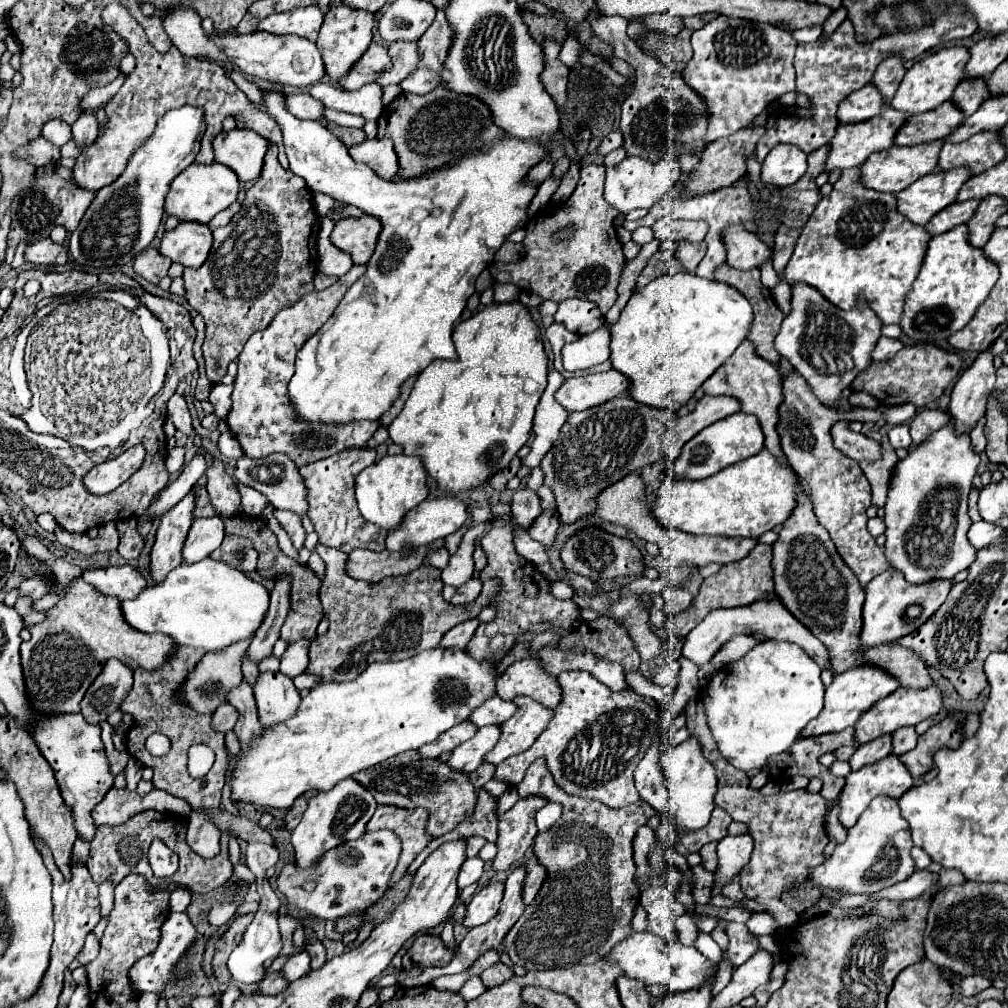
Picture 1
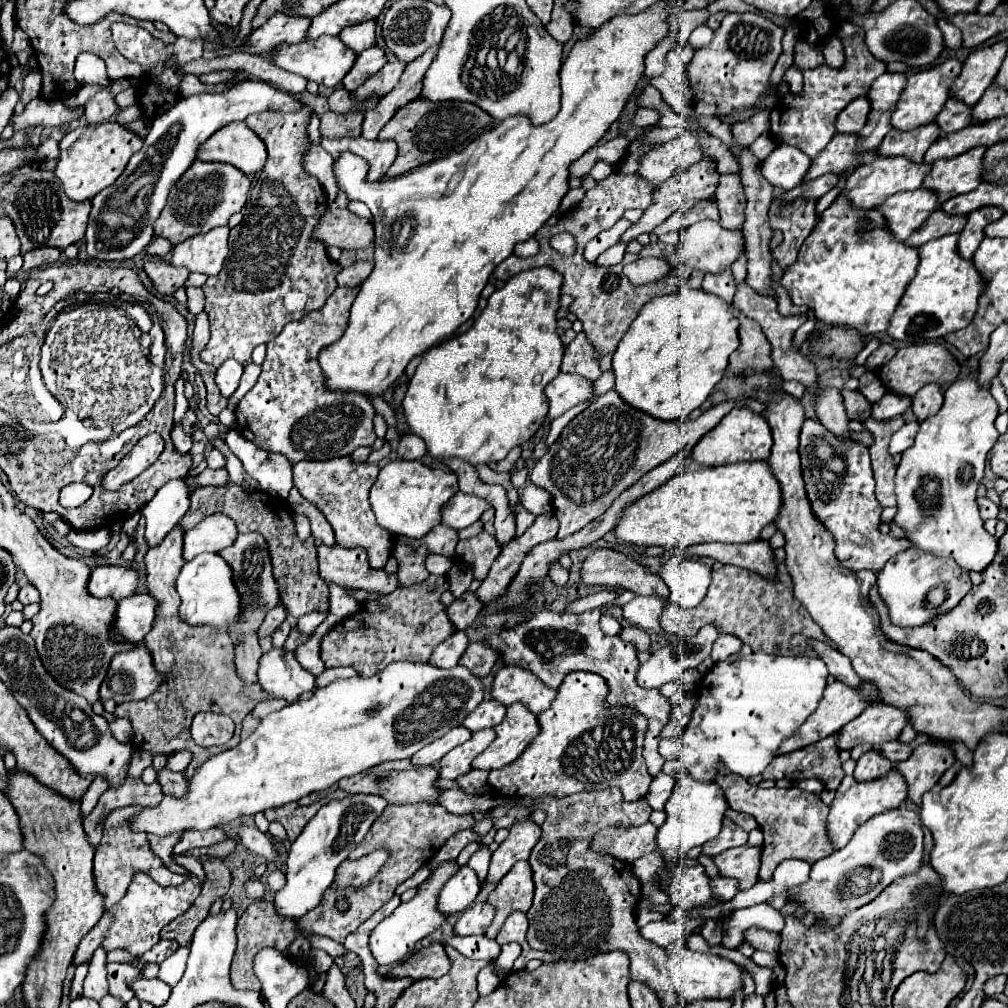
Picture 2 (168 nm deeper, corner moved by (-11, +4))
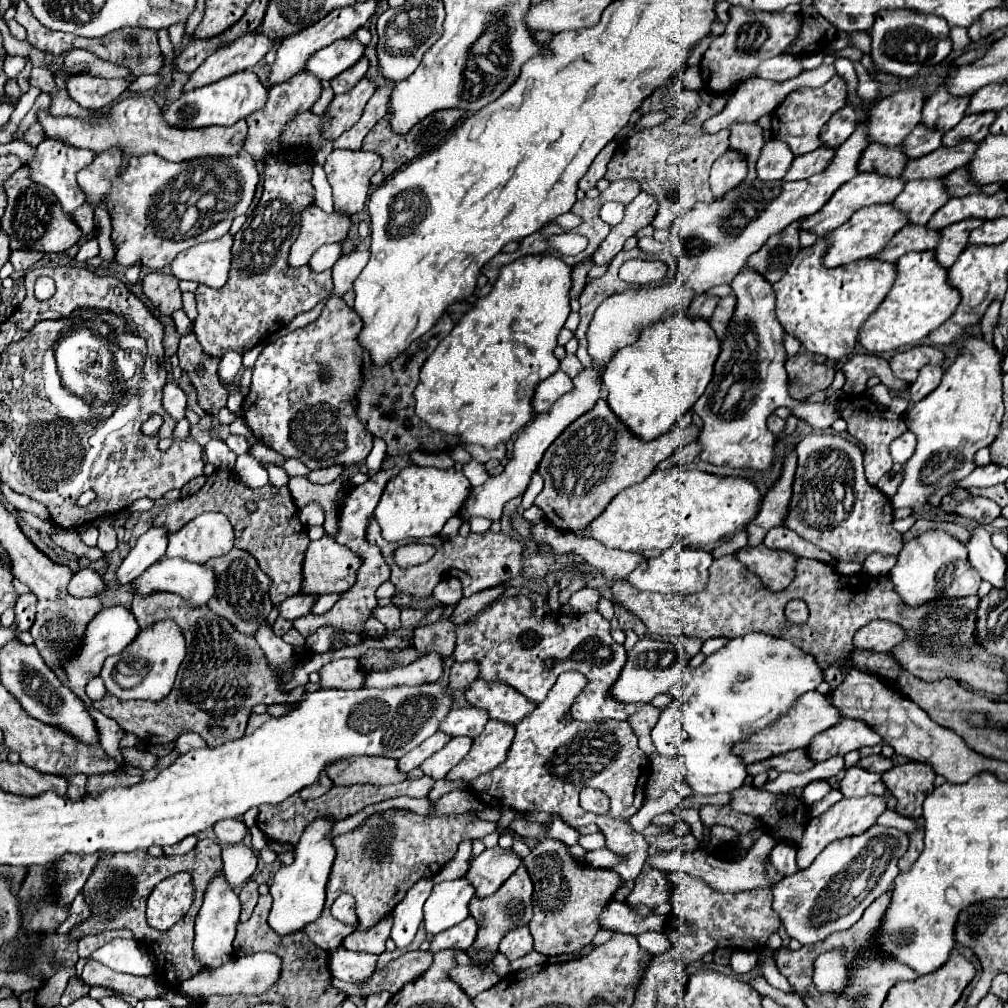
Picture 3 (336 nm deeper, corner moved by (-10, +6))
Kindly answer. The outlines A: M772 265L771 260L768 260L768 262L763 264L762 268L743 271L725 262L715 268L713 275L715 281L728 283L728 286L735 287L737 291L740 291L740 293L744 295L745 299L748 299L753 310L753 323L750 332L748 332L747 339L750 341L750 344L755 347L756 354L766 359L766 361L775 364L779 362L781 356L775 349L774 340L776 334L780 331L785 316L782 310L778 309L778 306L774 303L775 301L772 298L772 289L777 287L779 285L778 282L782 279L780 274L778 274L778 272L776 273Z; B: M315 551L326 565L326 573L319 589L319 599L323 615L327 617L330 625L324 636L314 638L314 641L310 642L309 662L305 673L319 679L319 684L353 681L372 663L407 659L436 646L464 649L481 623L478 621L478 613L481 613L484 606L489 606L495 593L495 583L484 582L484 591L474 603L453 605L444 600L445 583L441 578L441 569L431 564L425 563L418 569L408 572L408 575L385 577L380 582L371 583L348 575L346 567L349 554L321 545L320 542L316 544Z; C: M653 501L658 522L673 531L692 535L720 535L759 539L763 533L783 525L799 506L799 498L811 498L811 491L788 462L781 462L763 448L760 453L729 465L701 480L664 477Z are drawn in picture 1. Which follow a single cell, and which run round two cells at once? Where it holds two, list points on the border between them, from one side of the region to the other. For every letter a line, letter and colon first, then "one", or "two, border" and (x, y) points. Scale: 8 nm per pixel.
A: two, border (760, 268), (760, 282), (771, 292)
B: two, border (477, 616), (455, 624), (441, 638), (439, 645)
C: one

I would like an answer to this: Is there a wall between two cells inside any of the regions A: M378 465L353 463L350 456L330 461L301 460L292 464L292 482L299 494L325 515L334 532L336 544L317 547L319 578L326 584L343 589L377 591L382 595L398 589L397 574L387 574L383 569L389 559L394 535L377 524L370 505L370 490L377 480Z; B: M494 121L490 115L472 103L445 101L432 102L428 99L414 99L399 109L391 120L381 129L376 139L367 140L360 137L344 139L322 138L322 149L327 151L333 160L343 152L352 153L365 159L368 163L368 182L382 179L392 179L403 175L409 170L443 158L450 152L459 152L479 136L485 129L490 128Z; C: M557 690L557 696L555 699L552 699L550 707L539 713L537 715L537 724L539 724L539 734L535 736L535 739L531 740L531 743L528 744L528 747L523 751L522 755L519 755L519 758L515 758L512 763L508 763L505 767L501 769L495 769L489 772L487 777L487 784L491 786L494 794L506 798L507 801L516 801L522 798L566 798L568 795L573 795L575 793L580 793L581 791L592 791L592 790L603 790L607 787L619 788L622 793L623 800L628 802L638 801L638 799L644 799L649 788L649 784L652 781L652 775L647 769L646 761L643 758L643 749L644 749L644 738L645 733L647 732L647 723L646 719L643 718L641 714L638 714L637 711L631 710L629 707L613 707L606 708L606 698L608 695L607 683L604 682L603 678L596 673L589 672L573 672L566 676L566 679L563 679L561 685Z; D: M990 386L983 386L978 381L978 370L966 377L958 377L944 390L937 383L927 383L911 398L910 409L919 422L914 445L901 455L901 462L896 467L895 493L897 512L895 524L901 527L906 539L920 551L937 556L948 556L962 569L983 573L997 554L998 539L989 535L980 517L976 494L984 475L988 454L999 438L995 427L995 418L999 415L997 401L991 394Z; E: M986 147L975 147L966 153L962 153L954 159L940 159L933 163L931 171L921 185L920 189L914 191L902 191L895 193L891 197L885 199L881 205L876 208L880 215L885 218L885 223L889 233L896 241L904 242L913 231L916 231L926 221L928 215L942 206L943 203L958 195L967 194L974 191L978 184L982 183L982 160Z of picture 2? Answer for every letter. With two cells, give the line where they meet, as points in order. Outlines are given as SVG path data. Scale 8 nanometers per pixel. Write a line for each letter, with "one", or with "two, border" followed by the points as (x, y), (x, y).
A: two, border (336, 544), (360, 547), (366, 553), (367, 562), (372, 567), (382, 568)
B: two, border (376, 139), (392, 140), (397, 148), (397, 154), (383, 175), (384, 178)
C: one
D: two, border (944, 390), (941, 406), (933, 414), (928, 415), (919, 422)
E: two, border (921, 187), (929, 190), (935, 196), (935, 202), (939, 206)

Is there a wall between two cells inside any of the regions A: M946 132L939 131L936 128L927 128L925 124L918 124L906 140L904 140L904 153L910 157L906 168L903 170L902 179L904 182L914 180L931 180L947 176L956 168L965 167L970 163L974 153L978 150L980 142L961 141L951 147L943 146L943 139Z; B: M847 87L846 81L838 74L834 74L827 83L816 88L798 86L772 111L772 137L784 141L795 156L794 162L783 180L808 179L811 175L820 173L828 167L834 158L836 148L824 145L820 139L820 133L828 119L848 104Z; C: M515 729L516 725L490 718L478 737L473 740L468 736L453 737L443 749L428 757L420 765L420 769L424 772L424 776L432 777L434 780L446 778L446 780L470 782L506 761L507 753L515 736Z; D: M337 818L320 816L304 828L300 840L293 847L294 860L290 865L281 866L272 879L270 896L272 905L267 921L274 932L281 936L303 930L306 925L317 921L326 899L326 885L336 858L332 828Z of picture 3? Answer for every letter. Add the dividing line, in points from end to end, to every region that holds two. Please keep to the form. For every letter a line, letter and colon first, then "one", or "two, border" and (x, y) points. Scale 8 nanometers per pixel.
A: two, border (942, 146), (940, 145), (930, 152), (911, 160)
B: two, border (823, 144), (810, 152), (795, 156)
C: two, border (473, 740), (469, 750), (445, 775), (446, 777)
D: one

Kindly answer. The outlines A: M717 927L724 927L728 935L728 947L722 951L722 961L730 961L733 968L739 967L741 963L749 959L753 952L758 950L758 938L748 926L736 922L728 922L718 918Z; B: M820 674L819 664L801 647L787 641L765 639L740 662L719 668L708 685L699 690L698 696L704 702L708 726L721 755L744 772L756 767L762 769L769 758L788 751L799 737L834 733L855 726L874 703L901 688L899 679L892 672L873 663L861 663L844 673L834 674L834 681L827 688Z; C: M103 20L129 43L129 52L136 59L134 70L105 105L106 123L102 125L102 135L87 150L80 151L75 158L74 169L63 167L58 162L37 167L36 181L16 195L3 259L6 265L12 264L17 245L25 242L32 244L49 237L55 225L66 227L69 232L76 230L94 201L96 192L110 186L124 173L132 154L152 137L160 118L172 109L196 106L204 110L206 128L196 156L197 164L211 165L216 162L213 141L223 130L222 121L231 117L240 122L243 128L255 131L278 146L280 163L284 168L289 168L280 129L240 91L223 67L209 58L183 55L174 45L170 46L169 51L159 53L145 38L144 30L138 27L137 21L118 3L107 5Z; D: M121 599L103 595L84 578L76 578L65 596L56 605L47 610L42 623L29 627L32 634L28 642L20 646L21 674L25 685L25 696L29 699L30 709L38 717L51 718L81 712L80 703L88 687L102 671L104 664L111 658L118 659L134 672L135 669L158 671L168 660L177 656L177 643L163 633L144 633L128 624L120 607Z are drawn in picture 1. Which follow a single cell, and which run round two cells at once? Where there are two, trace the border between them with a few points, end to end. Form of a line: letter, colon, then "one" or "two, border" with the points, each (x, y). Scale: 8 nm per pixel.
A: one
B: two, border (827, 688), (824, 691), (822, 708), (803, 728), (801, 736)
C: two, border (73, 170), (73, 180), (77, 184), (96, 191)
D: one

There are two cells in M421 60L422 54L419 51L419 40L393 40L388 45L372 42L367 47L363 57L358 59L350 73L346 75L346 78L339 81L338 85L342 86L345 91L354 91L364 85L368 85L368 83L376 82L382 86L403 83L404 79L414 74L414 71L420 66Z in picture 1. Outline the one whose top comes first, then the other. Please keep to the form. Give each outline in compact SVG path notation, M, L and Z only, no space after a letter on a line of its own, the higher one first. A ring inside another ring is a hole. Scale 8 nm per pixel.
M393 40L387 46L393 64L389 71L376 78L375 82L382 86L403 83L404 79L414 74L422 60L419 40Z
M373 43L367 47L363 57L358 59L357 63L346 78L339 81L340 86L345 91L354 91L360 89L368 83L375 83L376 78L392 67L392 57L388 54L388 46Z

